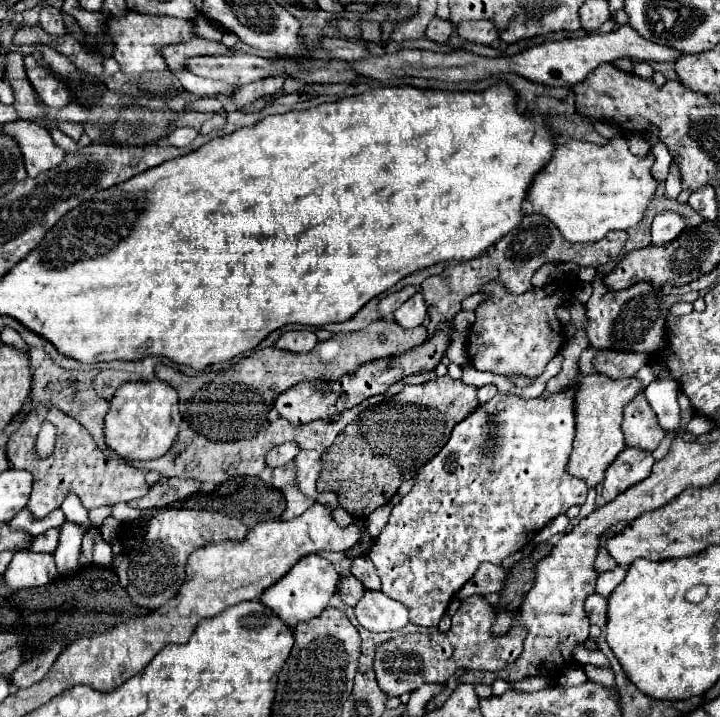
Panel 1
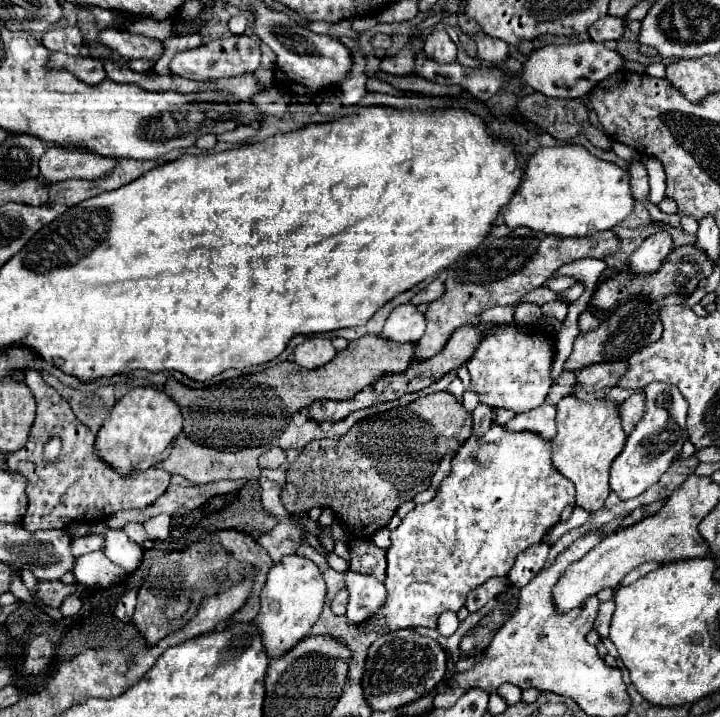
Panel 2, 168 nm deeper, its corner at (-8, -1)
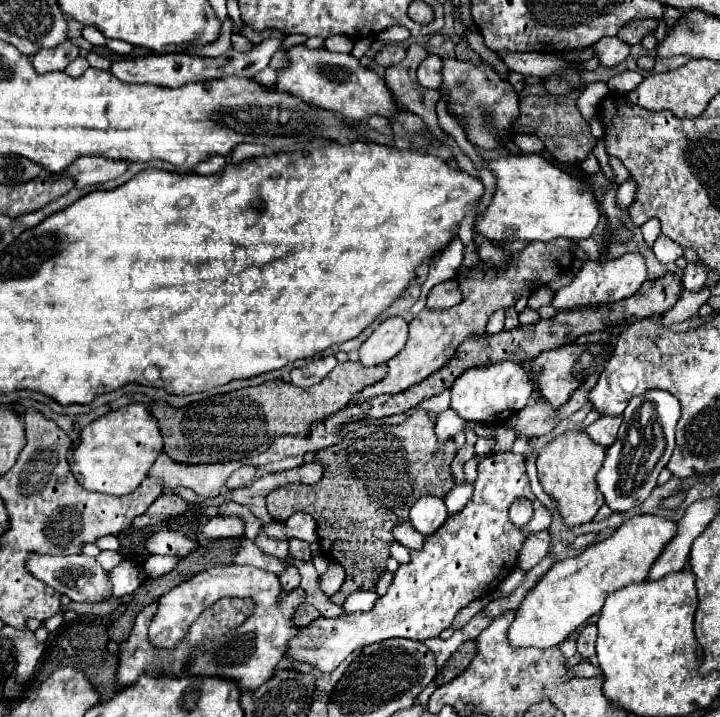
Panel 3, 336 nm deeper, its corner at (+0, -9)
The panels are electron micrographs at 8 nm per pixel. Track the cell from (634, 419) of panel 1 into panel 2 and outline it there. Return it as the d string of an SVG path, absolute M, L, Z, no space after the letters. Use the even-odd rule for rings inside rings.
M634 392L628 400L624 400L618 406L618 416L620 416L620 422L622 422L622 430L626 434L632 432L632 428L638 424L642 414L644 414L644 394Z

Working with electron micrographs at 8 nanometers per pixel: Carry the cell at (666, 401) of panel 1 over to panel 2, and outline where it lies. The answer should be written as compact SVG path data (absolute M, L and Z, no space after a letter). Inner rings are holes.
M650 382L642 388L642 392L646 396L644 416L636 424L634 432L626 438L626 446L620 452L620 456L616 456L616 460L612 462L610 470L610 488L620 496L620 500L636 498L642 492L646 492L652 484L656 484L688 438L686 432L688 402L680 394L680 390L672 384Z

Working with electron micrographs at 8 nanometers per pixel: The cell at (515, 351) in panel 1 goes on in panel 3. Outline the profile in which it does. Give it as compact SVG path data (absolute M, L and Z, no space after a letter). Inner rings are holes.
M504 360L504 362L488 362L488 366L484 364L468 368L460 378L456 378L450 392L452 392L450 408L454 408L460 418L494 426L506 420L508 416L516 414L520 408L524 408L524 404L528 404L528 400L534 394L534 384L522 364Z

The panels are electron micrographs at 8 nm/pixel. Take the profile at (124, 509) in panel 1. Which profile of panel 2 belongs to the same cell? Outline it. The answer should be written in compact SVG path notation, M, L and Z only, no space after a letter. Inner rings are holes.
M158 514L152 520L144 522L144 528L146 528L150 540L166 540L172 532L172 516Z

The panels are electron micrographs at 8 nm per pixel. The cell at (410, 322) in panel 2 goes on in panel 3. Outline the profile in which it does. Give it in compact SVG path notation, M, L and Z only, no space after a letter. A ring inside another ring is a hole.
M392 316L392 318L384 320L372 332L372 336L360 346L358 360L364 366L388 362L404 348L406 340L408 340L408 322L400 316Z

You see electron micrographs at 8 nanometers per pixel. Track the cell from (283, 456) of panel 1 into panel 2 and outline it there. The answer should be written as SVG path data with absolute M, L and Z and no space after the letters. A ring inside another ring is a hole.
M270 448L258 458L260 468L278 468L282 462L286 462L286 454L282 448Z

